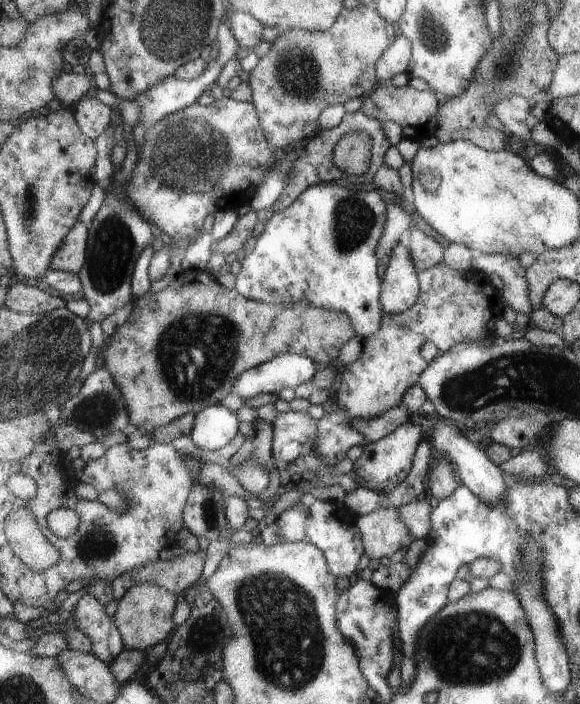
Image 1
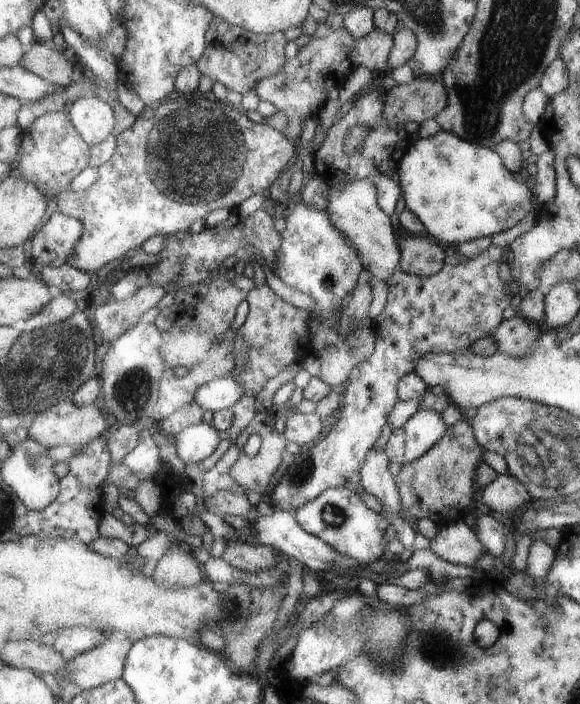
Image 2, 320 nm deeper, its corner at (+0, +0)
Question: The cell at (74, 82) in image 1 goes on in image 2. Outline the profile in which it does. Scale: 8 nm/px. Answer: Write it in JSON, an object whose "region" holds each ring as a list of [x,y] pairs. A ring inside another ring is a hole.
{"region":[[[35,42],[27,48],[20,65],[61,88],[73,83],[78,74],[73,63],[51,43],[45,42]]]}

